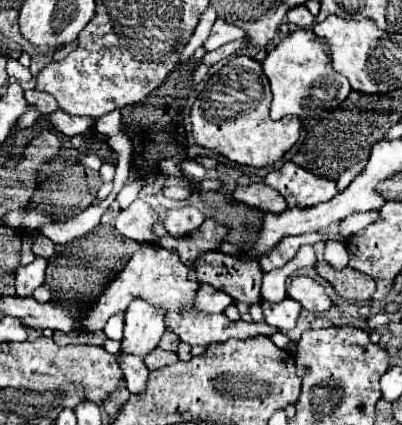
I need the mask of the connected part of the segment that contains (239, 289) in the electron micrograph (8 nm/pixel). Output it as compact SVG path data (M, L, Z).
M207 252L197 260L195 276L199 282L225 290L235 302L255 304L261 290L263 270L259 260L241 260L223 252Z

